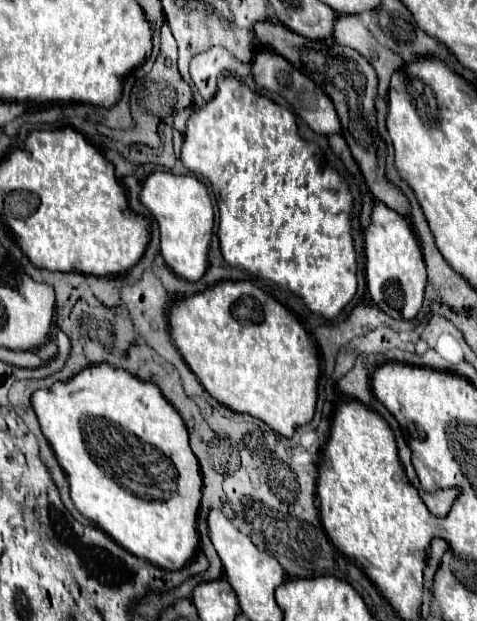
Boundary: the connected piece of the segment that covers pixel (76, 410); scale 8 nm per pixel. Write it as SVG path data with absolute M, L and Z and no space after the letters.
M108 364L90 366L90 368L84 368L82 374L78 374L76 378L72 378L68 382L56 382L48 390L36 390L34 398L32 398L32 404L34 404L34 410L38 414L42 432L50 440L50 444L52 444L52 448L56 452L56 458L58 458L60 466L64 468L66 476L68 476L72 502L74 502L74 506L78 508L78 512L84 518L88 518L94 524L98 524L98 528L102 528L112 540L116 540L128 552L136 554L138 558L144 558L144 560L152 562L154 566L160 566L164 570L180 570L198 554L200 536L198 536L198 530L196 530L196 520L198 520L198 508L200 508L200 498L202 498L200 464L198 464L198 458L194 456L194 452L192 452L192 448L188 444L188 430L186 430L186 424L184 424L182 416L164 398L164 394L160 392L160 388L156 384L144 382L144 380L132 376L130 372L114 368L114 366L108 366Z

